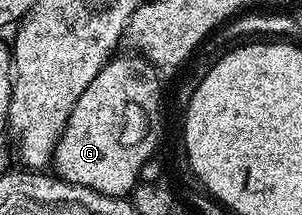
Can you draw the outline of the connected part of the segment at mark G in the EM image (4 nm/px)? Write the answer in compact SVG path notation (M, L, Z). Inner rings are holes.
M136 54L110 59L91 86L79 94L79 102L67 118L67 126L53 151L52 171L69 184L78 184L104 196L128 197L137 187L143 164L157 152L157 131L161 128L161 80L158 69Z

